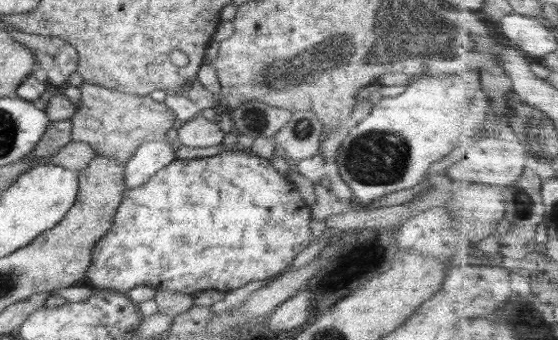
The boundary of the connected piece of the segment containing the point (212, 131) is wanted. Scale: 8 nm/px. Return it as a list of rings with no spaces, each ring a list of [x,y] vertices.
[[[201,115],[183,122],[177,131],[181,145],[189,148],[217,146],[223,142],[224,137],[217,121],[209,121]]]

